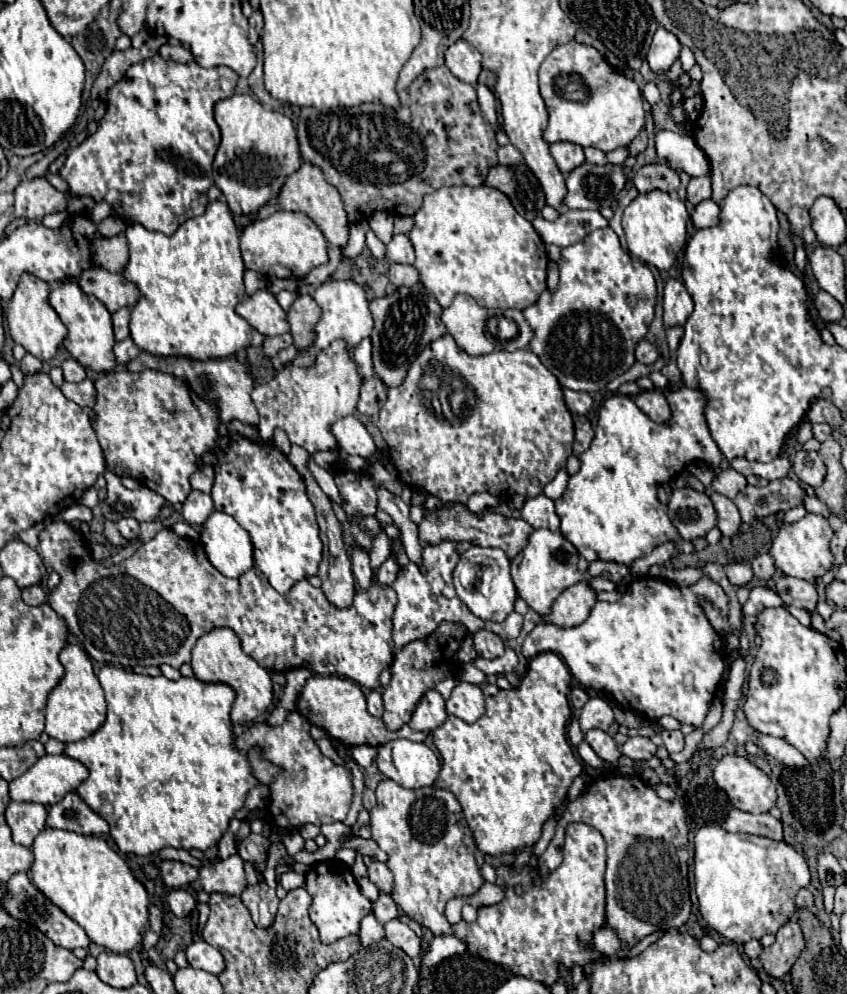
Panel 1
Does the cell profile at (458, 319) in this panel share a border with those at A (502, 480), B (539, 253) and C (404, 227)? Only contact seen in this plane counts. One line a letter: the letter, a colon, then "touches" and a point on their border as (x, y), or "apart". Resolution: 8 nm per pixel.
A: touches (482, 353)
B: touches (471, 297)
C: apart

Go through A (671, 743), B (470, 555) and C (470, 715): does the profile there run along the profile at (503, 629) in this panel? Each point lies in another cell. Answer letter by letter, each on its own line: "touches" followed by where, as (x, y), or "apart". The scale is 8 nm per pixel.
A: apart
B: touches (500, 621)
C: apart

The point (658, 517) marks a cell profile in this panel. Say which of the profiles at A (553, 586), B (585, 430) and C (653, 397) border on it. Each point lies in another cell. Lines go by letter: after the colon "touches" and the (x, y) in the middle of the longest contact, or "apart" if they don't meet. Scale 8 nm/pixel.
A: touches (574, 546)
B: touches (591, 442)
C: touches (648, 415)

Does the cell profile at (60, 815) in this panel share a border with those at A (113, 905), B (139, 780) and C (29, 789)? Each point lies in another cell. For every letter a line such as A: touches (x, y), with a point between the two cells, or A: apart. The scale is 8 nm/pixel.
A: touches (73, 831)
B: touches (93, 810)
C: touches (60, 799)

